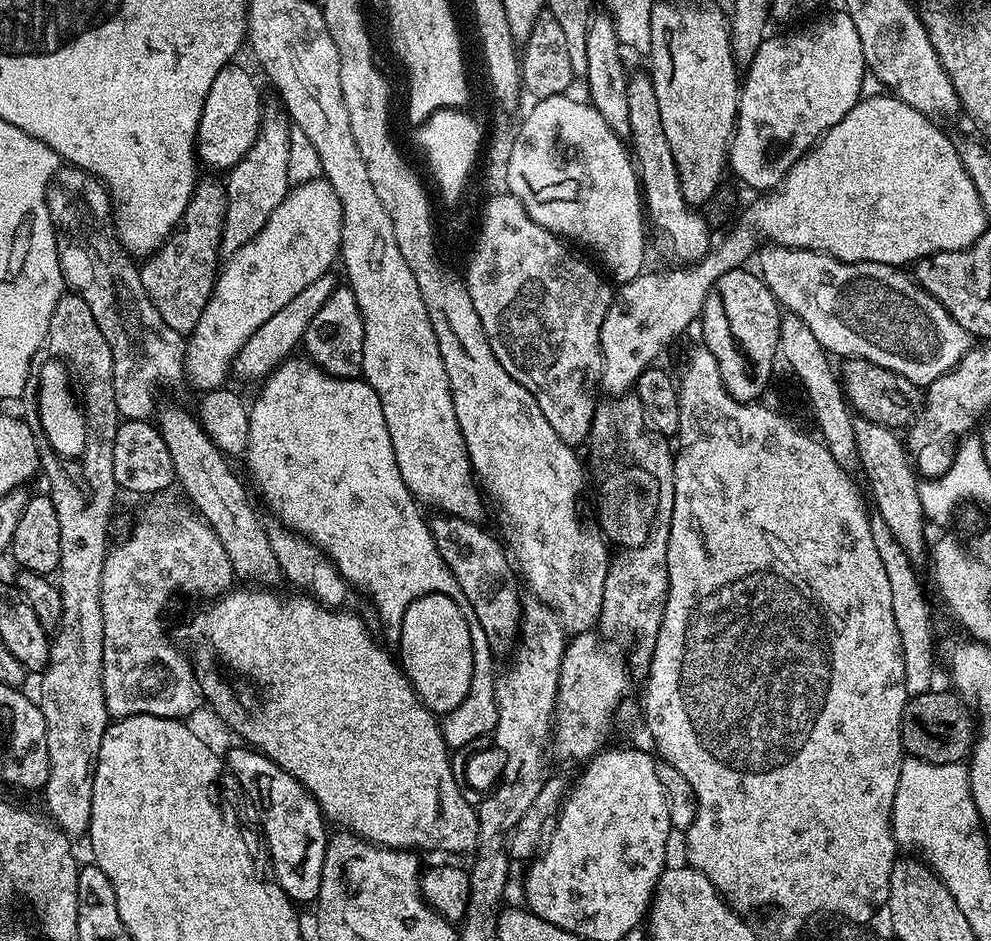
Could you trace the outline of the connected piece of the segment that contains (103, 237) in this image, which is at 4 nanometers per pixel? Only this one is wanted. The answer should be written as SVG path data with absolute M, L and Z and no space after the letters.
M62 166L48 184L48 209L50 222L56 231L56 249L65 285L90 306L103 337L109 342L113 354L114 399L117 402L117 410L124 420L148 420L151 412L153 411L153 415L157 411L156 391L159 390L160 384L176 384L180 379L185 379L185 333L170 330L170 326L162 322L162 314L158 314L154 302L150 302L146 286L142 286L137 261L124 251L114 235L114 220L110 215L110 193L96 177L80 168Z

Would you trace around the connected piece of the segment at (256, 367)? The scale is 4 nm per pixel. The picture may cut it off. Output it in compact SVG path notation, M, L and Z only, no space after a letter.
M327 275L310 283L297 297L292 298L282 310L278 310L273 318L270 318L270 321L263 323L235 356L231 375L237 376L240 380L257 380L258 382L269 374L275 373L277 365L281 361L289 359L289 356L299 347L305 331L309 328L310 322L314 320L315 314L318 314L326 298L333 293L336 282L332 279L331 275Z

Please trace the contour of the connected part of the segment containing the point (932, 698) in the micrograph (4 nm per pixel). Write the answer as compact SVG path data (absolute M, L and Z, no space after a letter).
M931 688L926 693L911 697L904 707L900 741L908 756L934 765L950 765L963 763L971 755L975 744L975 717L969 705L955 691L946 690Z

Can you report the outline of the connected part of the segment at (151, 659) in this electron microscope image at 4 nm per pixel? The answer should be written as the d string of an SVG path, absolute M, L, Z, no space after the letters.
M156 498L144 508L144 517L140 520L140 525L125 538L121 544L113 543L108 550L108 557L102 570L102 590L100 591L100 601L102 602L102 622L104 623L104 677L102 686L104 687L104 697L106 698L106 710L109 717L119 718L122 716L167 716L169 718L188 718L192 711L199 704L202 704L200 687L196 681L196 673L189 657L184 656L168 641L168 636L164 633L164 624L160 619L164 616L164 607L175 598L179 592L189 592L196 596L201 592L204 598L215 598L231 589L234 584L230 558L226 558L226 549L222 547L222 542L218 542L218 534L187 503L179 504L176 500L164 500L168 498Z

